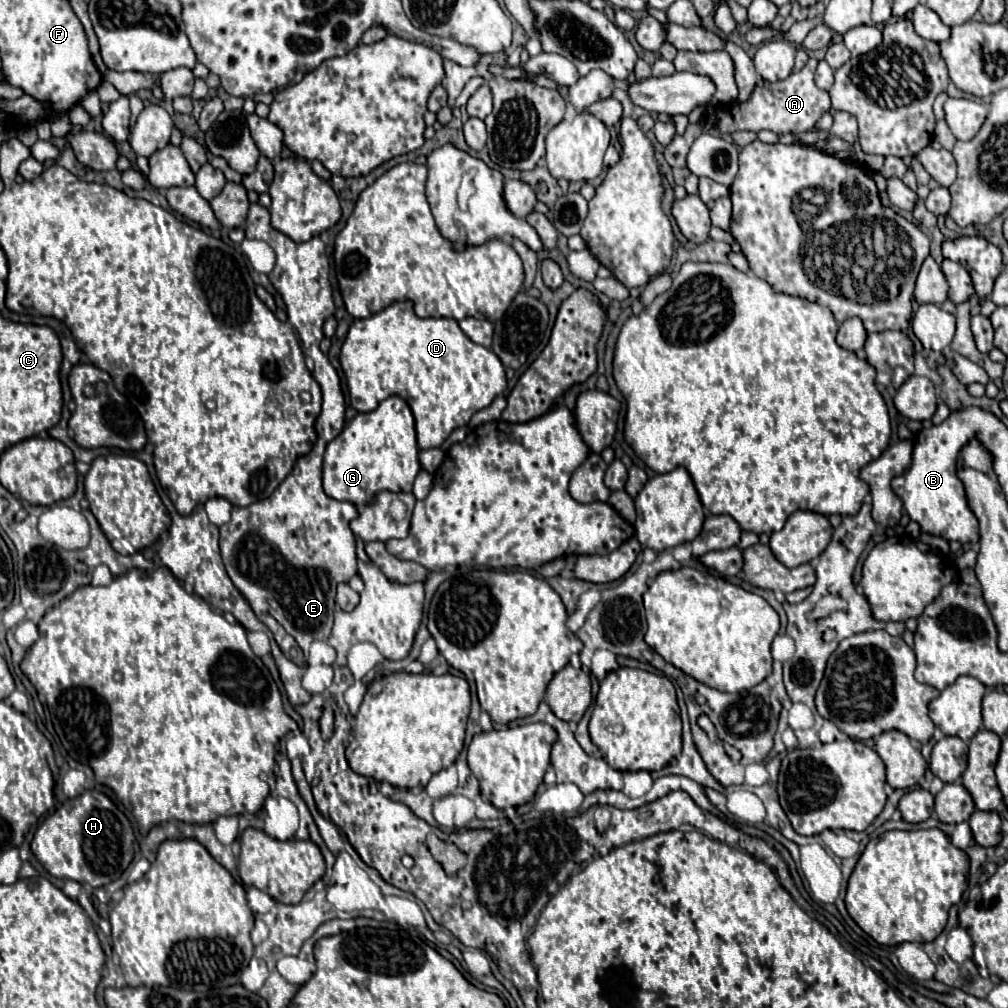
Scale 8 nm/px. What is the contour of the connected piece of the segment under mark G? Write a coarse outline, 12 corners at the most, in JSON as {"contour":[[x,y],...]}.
{"contour":[[400,396],[356,414],[324,454],[324,492],[356,506],[412,492],[414,416]]}

